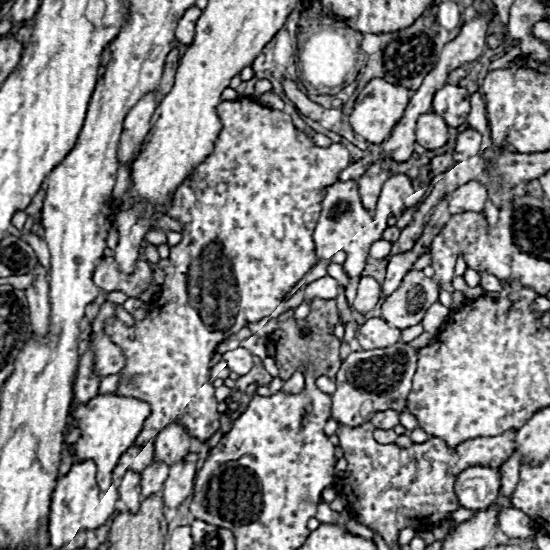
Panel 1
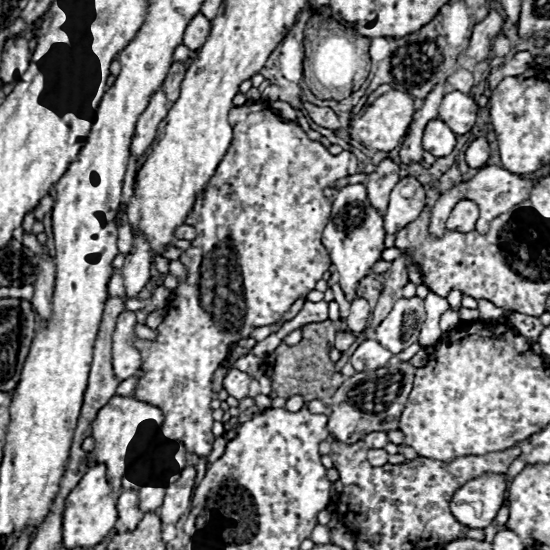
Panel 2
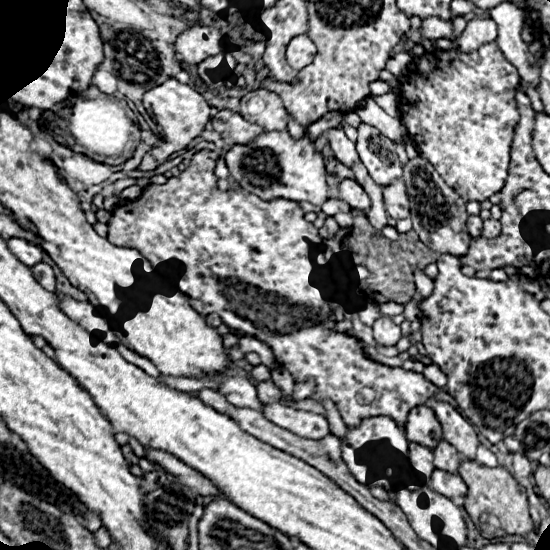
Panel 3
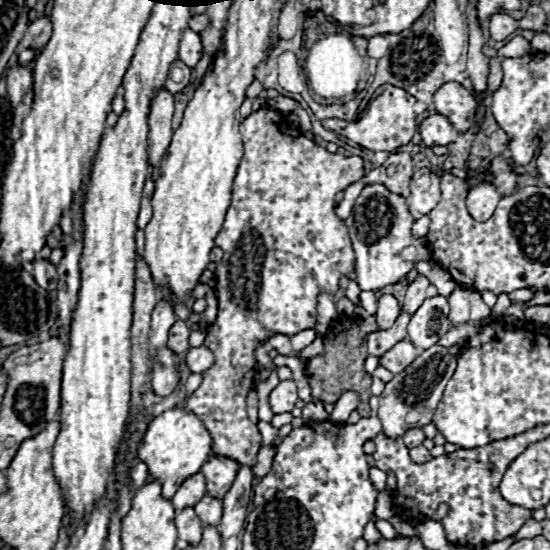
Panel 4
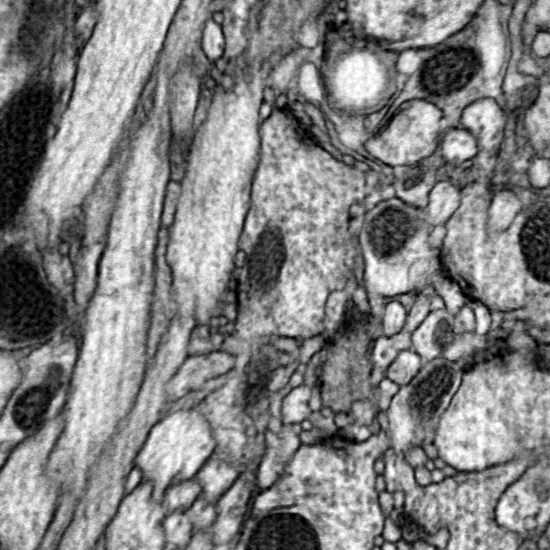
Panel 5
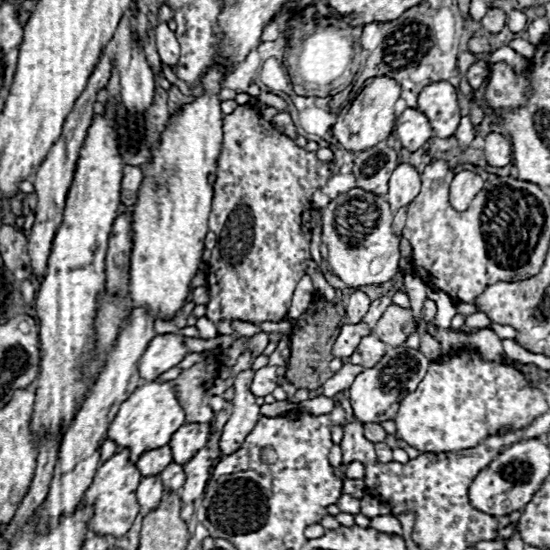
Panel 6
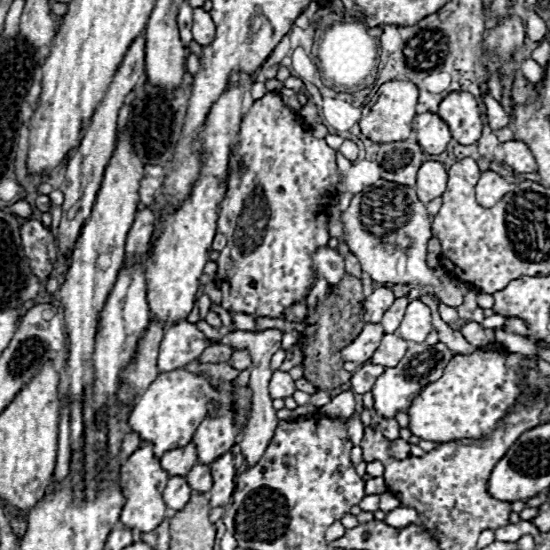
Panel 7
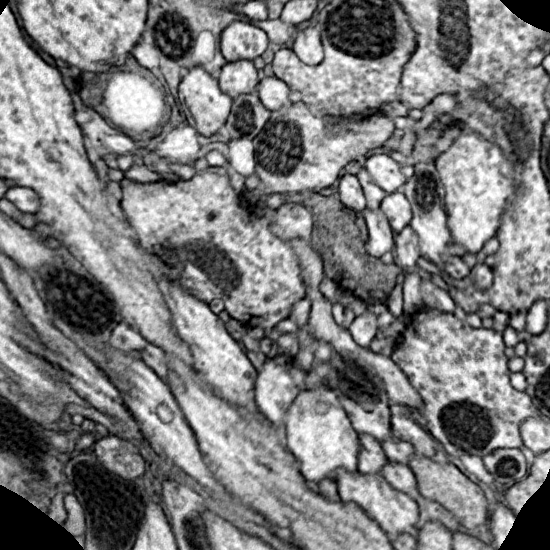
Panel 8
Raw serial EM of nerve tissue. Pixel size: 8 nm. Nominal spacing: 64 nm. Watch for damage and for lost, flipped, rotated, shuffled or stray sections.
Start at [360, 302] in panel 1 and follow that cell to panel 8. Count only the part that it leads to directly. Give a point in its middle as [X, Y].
[350, 190]

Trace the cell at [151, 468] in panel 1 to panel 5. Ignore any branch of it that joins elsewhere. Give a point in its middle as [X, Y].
[202, 513]

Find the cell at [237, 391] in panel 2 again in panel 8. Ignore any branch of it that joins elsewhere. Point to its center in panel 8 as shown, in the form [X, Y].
[363, 329]

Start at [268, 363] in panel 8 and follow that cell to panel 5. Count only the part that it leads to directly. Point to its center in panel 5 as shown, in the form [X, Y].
[195, 372]

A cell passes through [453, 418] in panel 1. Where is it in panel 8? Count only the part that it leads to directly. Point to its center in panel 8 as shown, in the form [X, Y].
[476, 174]

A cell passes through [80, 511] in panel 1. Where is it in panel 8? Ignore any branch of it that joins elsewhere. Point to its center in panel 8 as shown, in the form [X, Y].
[393, 507]

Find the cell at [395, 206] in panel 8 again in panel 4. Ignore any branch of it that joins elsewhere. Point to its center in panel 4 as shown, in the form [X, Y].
[398, 359]

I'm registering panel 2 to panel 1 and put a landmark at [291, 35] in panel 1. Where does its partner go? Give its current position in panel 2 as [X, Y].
[298, 43]

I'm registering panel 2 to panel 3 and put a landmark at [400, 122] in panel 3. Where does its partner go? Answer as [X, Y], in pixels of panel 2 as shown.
[440, 336]

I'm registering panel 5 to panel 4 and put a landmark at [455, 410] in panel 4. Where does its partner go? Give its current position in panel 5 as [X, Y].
[457, 431]

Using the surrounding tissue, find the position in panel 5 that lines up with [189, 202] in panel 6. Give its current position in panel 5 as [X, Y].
[223, 220]

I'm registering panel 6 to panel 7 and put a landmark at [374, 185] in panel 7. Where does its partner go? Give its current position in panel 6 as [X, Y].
[348, 193]

